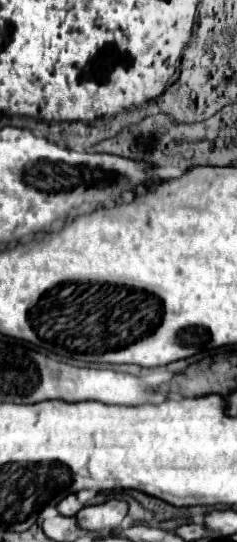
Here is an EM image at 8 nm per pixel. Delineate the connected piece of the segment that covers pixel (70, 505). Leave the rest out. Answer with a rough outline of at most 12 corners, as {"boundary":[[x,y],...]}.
{"boundary":[[67,495],[59,501],[61,515],[75,515],[81,509],[75,495]]}

